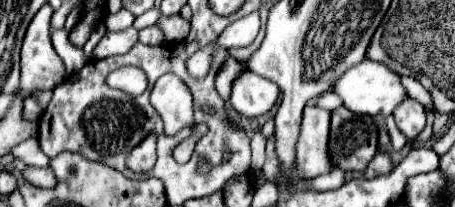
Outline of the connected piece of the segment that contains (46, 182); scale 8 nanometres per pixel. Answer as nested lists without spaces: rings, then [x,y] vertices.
[[[27,166],[23,170],[23,178],[35,186],[41,188],[51,188],[51,184],[55,182],[55,176],[51,172],[51,168],[35,168],[35,166]]]

